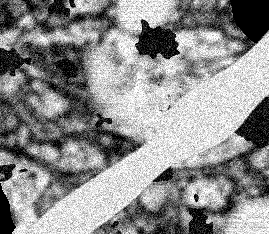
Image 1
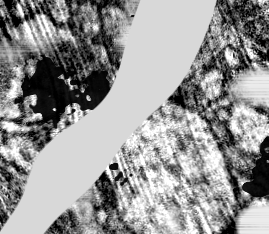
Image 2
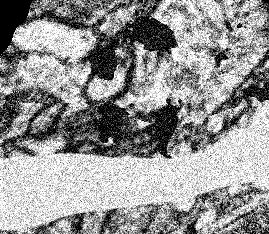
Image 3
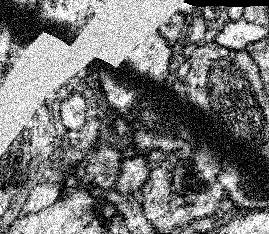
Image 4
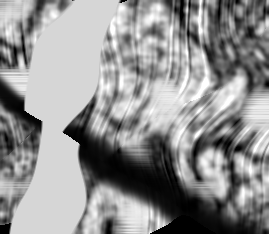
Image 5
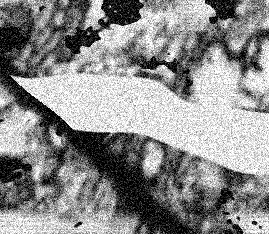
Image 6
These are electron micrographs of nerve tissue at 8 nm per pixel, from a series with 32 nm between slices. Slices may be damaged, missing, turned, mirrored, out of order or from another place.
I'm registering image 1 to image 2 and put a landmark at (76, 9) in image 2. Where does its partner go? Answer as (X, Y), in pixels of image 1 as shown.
(26, 92)

